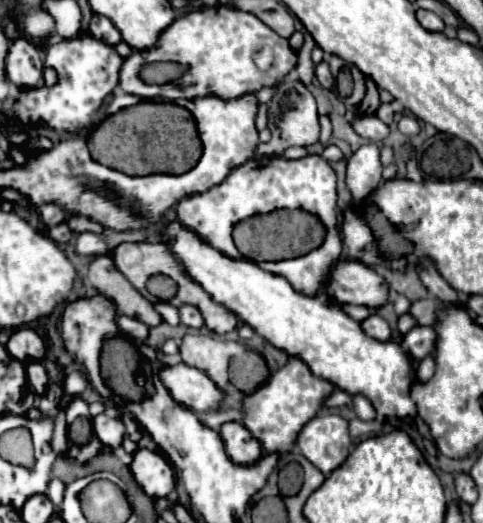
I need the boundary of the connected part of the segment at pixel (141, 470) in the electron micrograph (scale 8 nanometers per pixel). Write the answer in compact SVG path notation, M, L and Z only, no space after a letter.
M138 449L134 453L130 469L146 495L158 499L168 497L174 491L174 469L160 453L154 453L150 449Z

